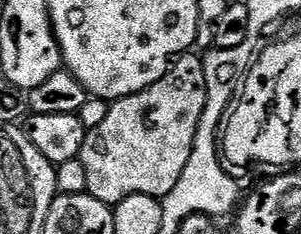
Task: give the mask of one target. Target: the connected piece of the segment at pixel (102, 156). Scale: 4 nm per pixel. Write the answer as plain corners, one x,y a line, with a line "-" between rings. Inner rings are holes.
194,50
178,57
170,65
168,74
160,78
160,82
152,82
152,86
136,94
128,94
113,101
104,122
100,122
100,126
91,128
86,133
80,157
84,162
84,171
88,174
86,192
111,206
132,194
165,198
172,186
180,182
180,174
184,174
184,166
188,166
188,158
192,158
192,150
201,125
200,118
207,102
208,81
204,78
204,62
202,56

